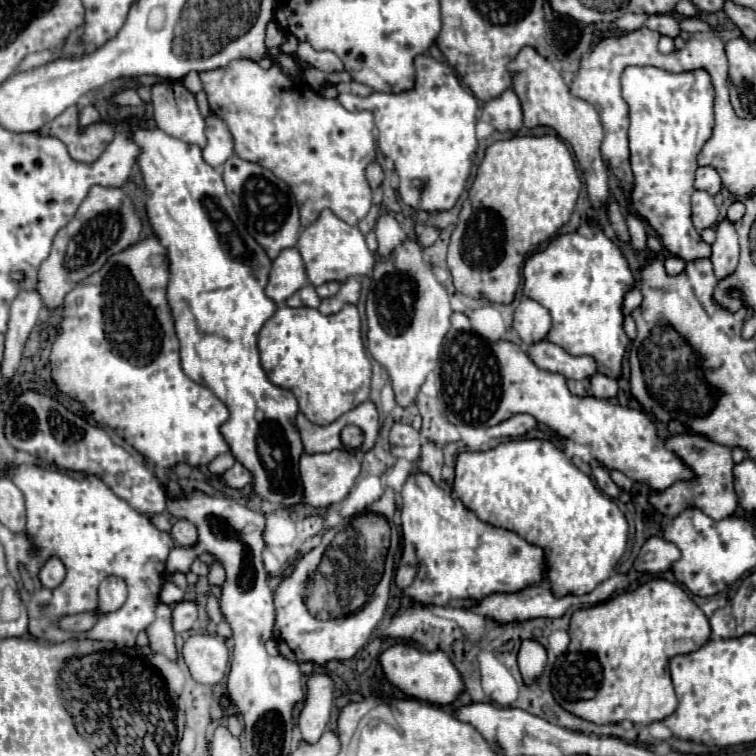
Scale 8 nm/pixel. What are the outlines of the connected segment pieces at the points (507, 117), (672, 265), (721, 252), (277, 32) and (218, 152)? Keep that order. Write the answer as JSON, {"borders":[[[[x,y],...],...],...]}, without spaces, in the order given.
{"borders":[[[[505,90],[499,98],[485,104],[481,120],[489,122],[499,132],[517,132],[523,126],[521,102],[513,90]]],[[[669,256],[667,260],[665,260],[665,268],[667,268],[667,274],[671,274],[671,276],[675,276],[675,274],[681,274],[683,270],[685,270],[685,260],[681,260],[681,258],[677,258],[677,256]]],[[[723,218],[721,222],[715,224],[715,232],[717,232],[717,238],[713,242],[711,262],[715,266],[717,278],[725,278],[737,268],[737,260],[739,260],[739,242],[737,242],[735,224]]],[[[269,22],[269,24],[267,24],[267,38],[265,38],[265,46],[267,46],[269,50],[271,50],[271,48],[279,48],[281,42],[283,42],[283,36],[285,36],[283,28],[281,28],[279,24],[275,24],[275,22]]],[[[211,114],[205,120],[205,124],[207,124],[207,130],[205,130],[207,146],[203,148],[203,160],[209,166],[217,168],[233,156],[233,138],[231,138],[225,122],[221,118],[217,118],[215,114]]]]}

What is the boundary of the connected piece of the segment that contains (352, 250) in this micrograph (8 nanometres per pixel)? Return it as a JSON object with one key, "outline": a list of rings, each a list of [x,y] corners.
{"outline":[[[323,210],[311,226],[307,226],[297,242],[297,250],[303,256],[307,278],[313,286],[321,286],[325,282],[345,282],[351,276],[367,276],[373,272],[373,266],[377,262],[375,254],[369,250],[365,236],[357,226],[351,226],[337,218],[331,210]]]}

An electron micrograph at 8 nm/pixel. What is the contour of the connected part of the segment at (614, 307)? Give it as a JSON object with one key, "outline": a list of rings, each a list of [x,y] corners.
{"outline":[[[577,232],[561,234],[549,242],[545,250],[527,258],[523,276],[523,294],[551,312],[553,328],[547,340],[573,356],[593,356],[599,364],[599,372],[617,378],[625,346],[629,344],[623,332],[621,304],[629,286],[633,286],[629,282],[635,282],[619,246],[603,232],[597,232],[593,238],[583,238]]]}

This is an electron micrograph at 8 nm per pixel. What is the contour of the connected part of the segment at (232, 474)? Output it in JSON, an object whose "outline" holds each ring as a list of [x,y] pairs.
{"outline":[[[235,462],[223,476],[221,476],[221,480],[223,480],[223,484],[225,486],[229,486],[229,488],[237,488],[237,490],[241,490],[243,486],[247,486],[247,484],[251,484],[251,472],[249,470],[245,470],[239,462]]]}

